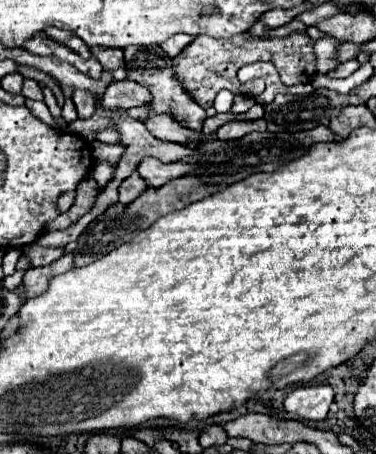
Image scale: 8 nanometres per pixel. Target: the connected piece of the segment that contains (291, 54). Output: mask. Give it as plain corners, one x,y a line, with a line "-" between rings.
249,33
235,35
231,39
213,39
207,35
195,37
177,57
173,57
173,71
179,79
181,87
191,95
191,99
201,105
203,109
209,109
215,101
215,95
221,89
229,89
235,95
243,95
241,83
237,79
237,71
255,61
271,61
275,63
281,81
285,85
297,85
297,83
311,83
315,77
315,53
313,53
313,39
303,33
293,33
287,37
249,37

